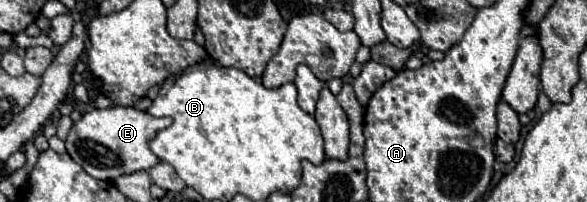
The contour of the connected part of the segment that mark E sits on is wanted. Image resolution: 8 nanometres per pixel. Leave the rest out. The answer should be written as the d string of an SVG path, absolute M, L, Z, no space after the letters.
M114 106L108 110L90 110L78 122L74 122L70 134L66 136L66 152L74 162L86 168L86 172L100 180L116 180L122 174L132 174L136 170L150 170L160 160L148 148L148 140L166 126L170 118L154 118L142 110Z

